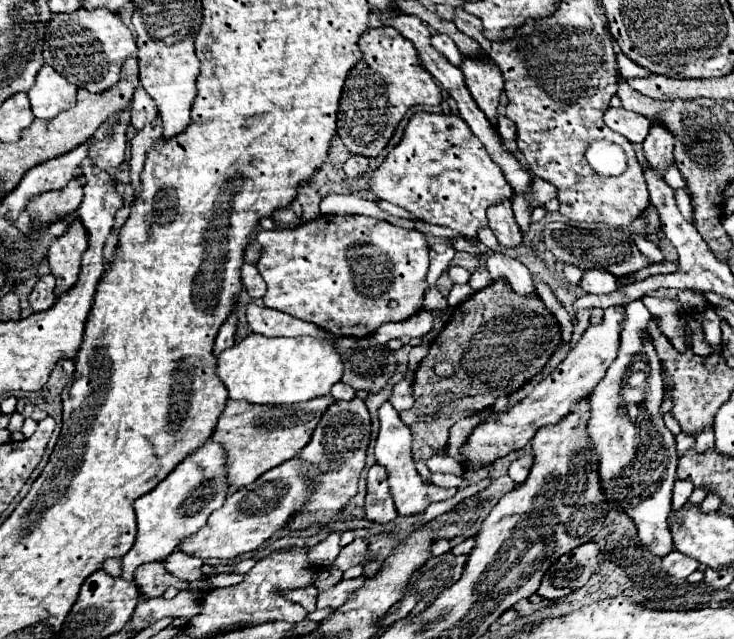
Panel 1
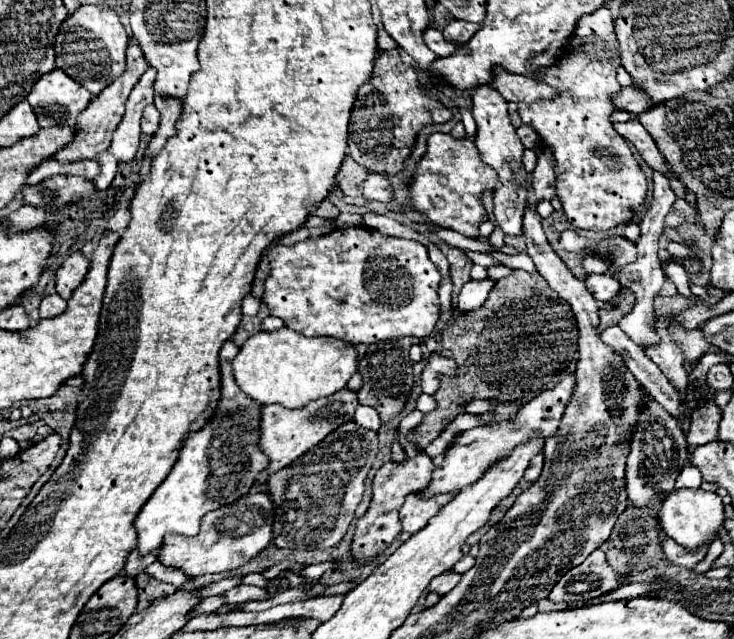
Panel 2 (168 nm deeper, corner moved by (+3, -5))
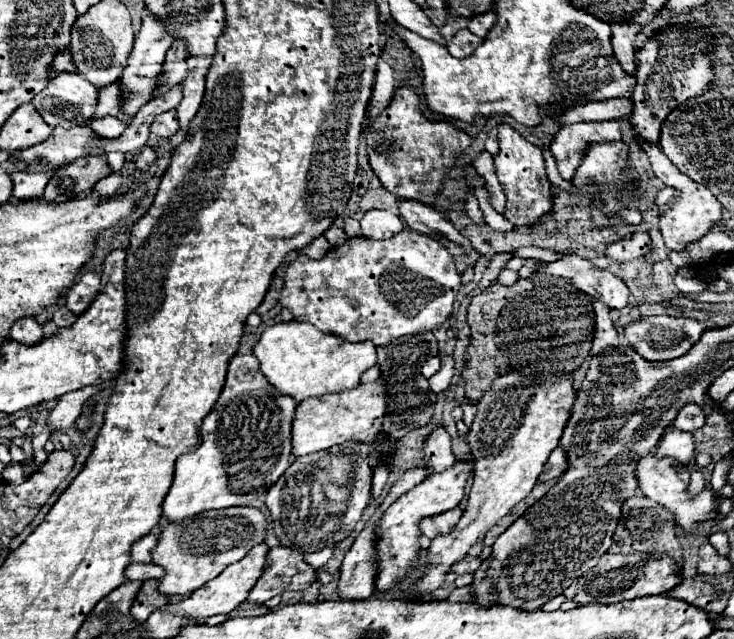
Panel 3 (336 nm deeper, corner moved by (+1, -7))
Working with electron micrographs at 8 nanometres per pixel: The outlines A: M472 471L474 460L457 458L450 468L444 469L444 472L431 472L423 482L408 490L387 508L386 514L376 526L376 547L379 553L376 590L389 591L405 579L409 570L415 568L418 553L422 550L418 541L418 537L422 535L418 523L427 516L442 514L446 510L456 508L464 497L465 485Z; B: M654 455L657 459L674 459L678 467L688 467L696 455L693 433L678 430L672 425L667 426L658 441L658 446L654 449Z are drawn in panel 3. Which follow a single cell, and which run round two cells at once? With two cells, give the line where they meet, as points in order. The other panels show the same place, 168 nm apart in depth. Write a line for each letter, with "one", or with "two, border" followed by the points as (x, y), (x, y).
A: one
B: one

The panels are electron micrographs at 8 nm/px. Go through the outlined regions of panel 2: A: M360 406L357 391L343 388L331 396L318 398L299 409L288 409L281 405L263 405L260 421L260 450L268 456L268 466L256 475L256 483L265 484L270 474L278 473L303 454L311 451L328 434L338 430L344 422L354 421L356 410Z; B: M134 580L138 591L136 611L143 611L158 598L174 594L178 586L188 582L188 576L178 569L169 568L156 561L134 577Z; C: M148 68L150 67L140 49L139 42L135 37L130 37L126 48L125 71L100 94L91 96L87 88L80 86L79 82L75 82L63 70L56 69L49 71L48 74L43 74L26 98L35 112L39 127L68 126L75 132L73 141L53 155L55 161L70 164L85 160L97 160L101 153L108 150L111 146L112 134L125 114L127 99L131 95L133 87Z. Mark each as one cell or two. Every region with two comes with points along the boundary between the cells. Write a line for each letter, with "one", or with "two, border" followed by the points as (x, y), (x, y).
A: one
B: two, border (144, 572), (157, 579), (172, 583), (176, 587)
C: two, border (91, 96), (86, 107), (76, 117), (74, 129)

